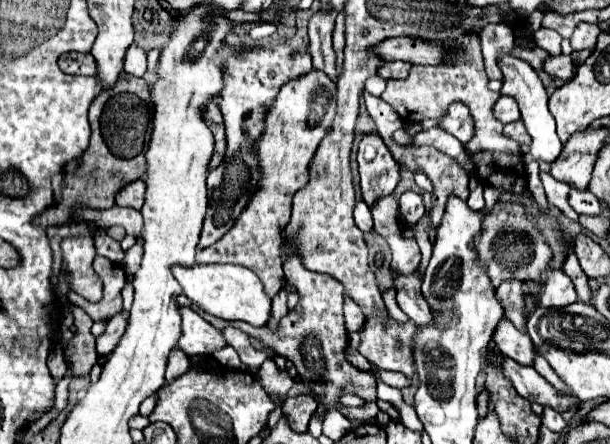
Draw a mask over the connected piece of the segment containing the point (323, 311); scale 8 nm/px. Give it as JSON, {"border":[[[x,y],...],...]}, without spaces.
{"border":[[[295,252],[287,256],[287,260],[283,262],[285,266],[285,278],[287,282],[291,282],[297,292],[299,292],[299,302],[293,310],[289,310],[277,324],[277,330],[269,330],[269,326],[261,326],[261,328],[253,328],[243,321],[227,321],[219,317],[213,316],[200,309],[187,296],[181,294],[179,296],[179,306],[188,306],[193,309],[207,322],[217,326],[217,328],[225,328],[233,326],[241,328],[243,332],[251,334],[253,338],[257,338],[265,348],[275,350],[277,354],[283,354],[285,358],[289,358],[295,368],[297,374],[301,378],[301,382],[315,394],[321,398],[321,404],[317,406],[317,418],[323,420],[325,412],[329,410],[339,410],[345,412],[345,406],[339,404],[339,398],[343,392],[355,394],[367,402],[375,402],[377,400],[377,390],[375,390],[375,378],[367,372],[357,370],[347,358],[345,358],[345,348],[349,344],[349,336],[345,330],[345,320],[343,320],[343,288],[341,282],[337,282],[335,278],[327,276],[327,274],[317,274],[311,272],[303,266],[301,256],[297,256]]]}

